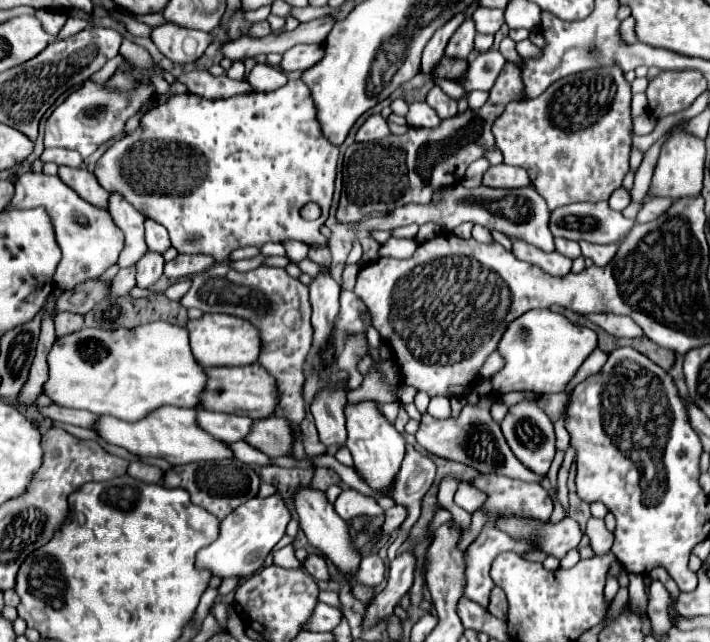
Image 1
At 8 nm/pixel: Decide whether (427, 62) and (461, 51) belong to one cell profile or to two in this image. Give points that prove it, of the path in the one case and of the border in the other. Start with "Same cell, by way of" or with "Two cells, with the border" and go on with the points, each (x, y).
Two cells, with the border (445, 56), (445, 49), (449, 44), (449, 39), (451, 39), (453, 33), (455, 33), (455, 31), (463, 24), (463, 21), (465, 21), (466, 19)

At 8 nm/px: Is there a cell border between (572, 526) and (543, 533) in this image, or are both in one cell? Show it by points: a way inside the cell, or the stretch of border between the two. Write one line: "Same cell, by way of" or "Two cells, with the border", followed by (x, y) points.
Same cell, by way of (569, 525)

